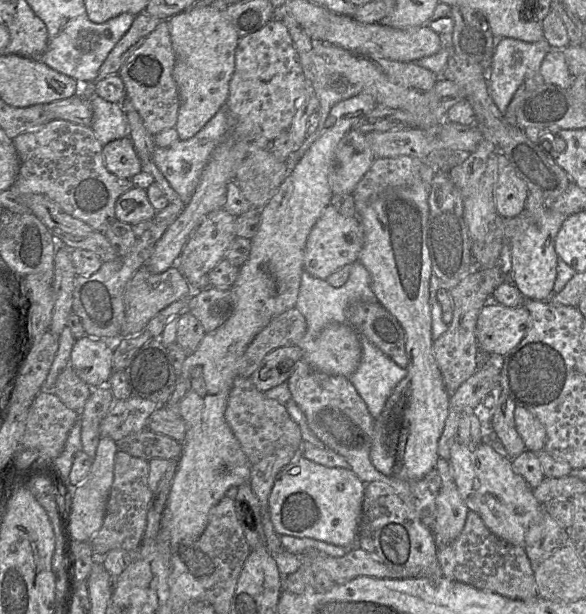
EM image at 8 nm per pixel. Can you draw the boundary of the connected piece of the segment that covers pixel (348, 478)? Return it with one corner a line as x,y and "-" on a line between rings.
294,455
291,463
278,473
269,495
274,530
280,537
306,537
341,547
358,547
355,544
364,492
365,484
352,470
325,467

